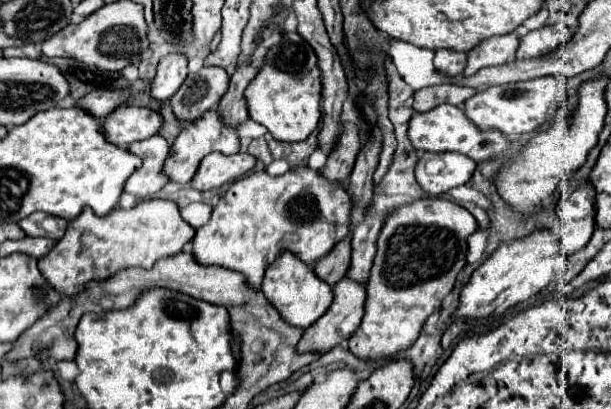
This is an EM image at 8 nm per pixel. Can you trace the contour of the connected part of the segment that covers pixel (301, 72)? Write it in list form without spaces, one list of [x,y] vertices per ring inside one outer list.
[[[280,30],[282,42],[266,52],[264,64],[246,88],[248,114],[254,122],[268,128],[274,140],[300,142],[306,140],[320,120],[320,70],[314,50],[304,44],[298,32]]]

